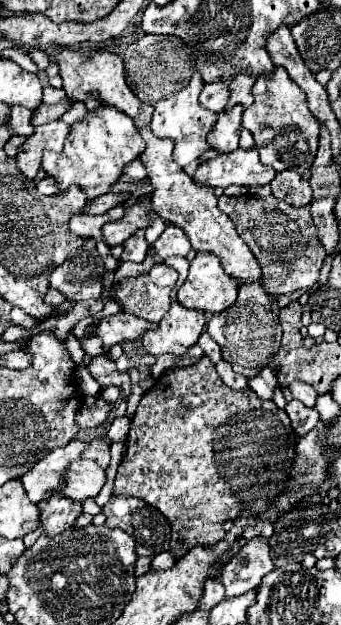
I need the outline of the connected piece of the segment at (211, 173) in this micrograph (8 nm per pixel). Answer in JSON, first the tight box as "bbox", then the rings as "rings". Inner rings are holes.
{"bbox":[195,146,275,188],"rings":[[[257,146],[249,150],[237,148],[235,152],[221,154],[207,160],[195,172],[195,182],[207,182],[209,186],[227,188],[231,184],[239,186],[263,186],[273,180],[275,172],[265,168],[259,160]]]}

